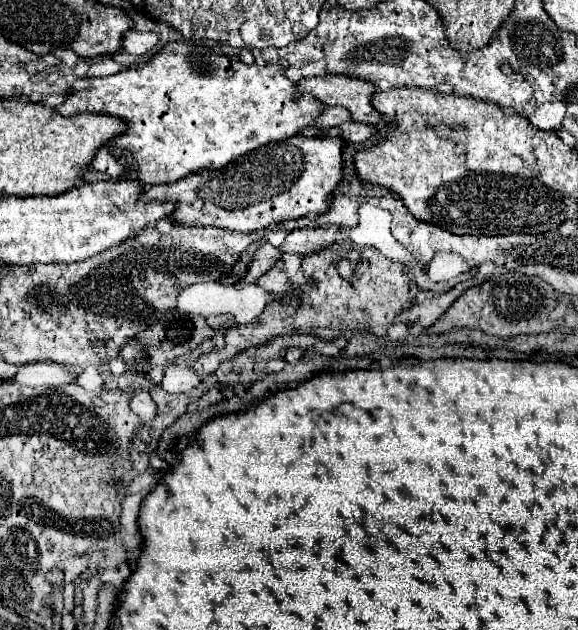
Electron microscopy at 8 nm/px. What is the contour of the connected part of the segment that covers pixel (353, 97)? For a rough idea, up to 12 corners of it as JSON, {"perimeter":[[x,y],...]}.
{"perimeter":[[339,73],[303,77],[299,93],[347,107],[353,121],[389,121],[371,105],[371,81]]}

